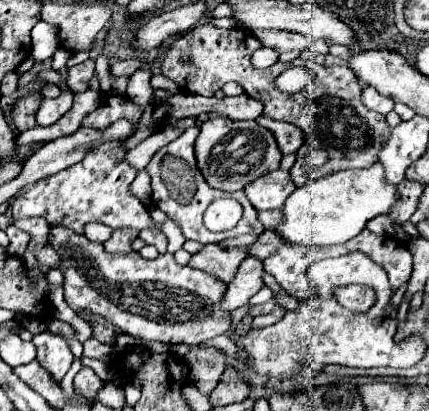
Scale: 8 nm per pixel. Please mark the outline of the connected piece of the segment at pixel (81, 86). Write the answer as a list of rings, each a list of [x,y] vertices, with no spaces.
[[[88,58],[86,62],[72,66],[68,70],[68,78],[66,78],[66,86],[76,94],[76,92],[86,92],[88,90],[88,82],[94,76],[94,60]]]

